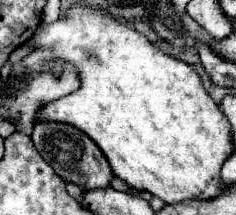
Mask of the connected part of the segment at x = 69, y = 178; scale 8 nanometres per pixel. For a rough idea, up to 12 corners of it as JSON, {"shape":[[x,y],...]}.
{"shape":[[39,122],[31,140],[65,182],[109,188],[101,148],[67,124]]}

